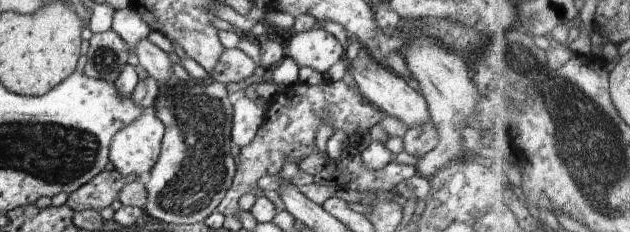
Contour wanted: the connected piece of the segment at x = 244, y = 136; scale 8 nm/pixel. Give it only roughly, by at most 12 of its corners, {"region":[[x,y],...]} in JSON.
{"region":[[248,95],[233,104],[232,141],[248,145],[264,123],[268,101]]}

